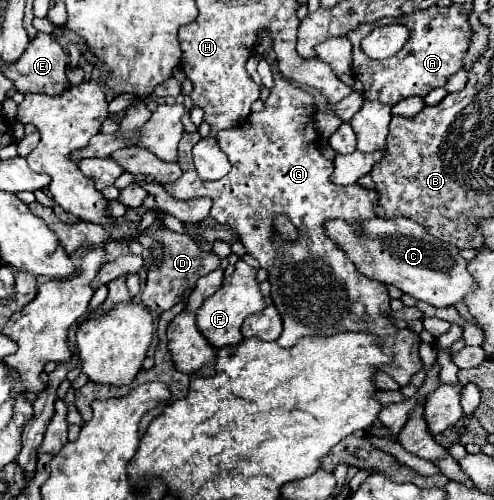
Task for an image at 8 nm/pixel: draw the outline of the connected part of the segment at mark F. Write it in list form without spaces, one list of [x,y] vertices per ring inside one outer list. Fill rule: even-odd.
[[[239,259],[236,262],[236,272],[230,278],[226,278],[222,288],[216,294],[212,294],[210,298],[206,298],[204,304],[196,310],[196,326],[206,336],[210,346],[214,346],[218,350],[220,348],[234,350],[234,346],[242,340],[240,326],[242,326],[244,318],[264,310],[266,304],[258,290],[258,282],[254,278],[254,274],[256,274],[256,270],[252,266],[248,266],[244,260]]]

